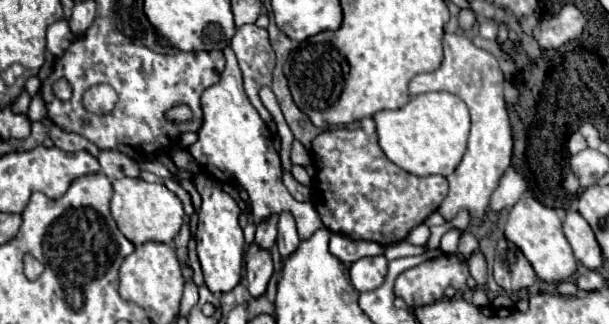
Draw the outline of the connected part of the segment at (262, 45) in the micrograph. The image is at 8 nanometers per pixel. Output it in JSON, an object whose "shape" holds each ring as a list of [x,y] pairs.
{"shape":[[[254,23],[242,25],[236,29],[236,35],[232,37],[230,47],[234,49],[240,69],[244,73],[244,89],[250,103],[258,109],[264,121],[272,119],[258,95],[262,87],[272,85],[272,73],[276,67],[276,57],[268,41],[268,31]]]}

